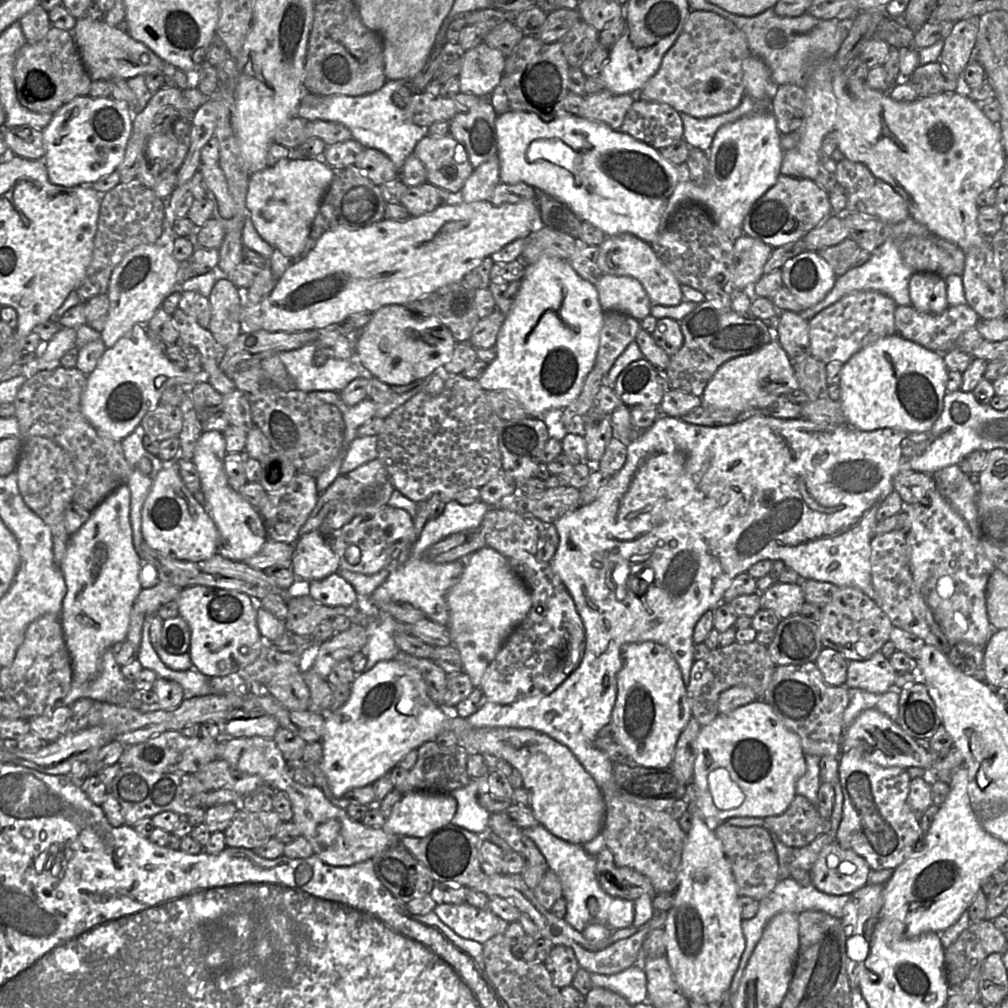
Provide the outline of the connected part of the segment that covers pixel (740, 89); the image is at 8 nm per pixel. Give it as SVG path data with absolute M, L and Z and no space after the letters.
M691 10L683 30L663 57L659 70L636 97L668 104L695 118L730 112L745 96L743 61L750 54L746 36L733 22L714 12Z

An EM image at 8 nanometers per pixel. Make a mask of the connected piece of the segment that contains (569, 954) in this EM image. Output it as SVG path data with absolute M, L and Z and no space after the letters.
M554 946L544 961L553 984L558 988L570 986L575 974L581 968L572 948Z

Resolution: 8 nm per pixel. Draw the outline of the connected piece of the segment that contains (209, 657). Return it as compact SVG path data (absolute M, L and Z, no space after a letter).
M190 586L181 590L175 602L178 606L178 616L187 622L191 630L188 654L193 668L209 678L225 677L254 663L267 643L257 627L257 602L244 593L204 586Z

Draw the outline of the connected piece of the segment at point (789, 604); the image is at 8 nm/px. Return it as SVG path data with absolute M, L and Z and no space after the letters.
M776 583L760 595L762 609L774 611L780 619L798 614L806 602L800 583Z

